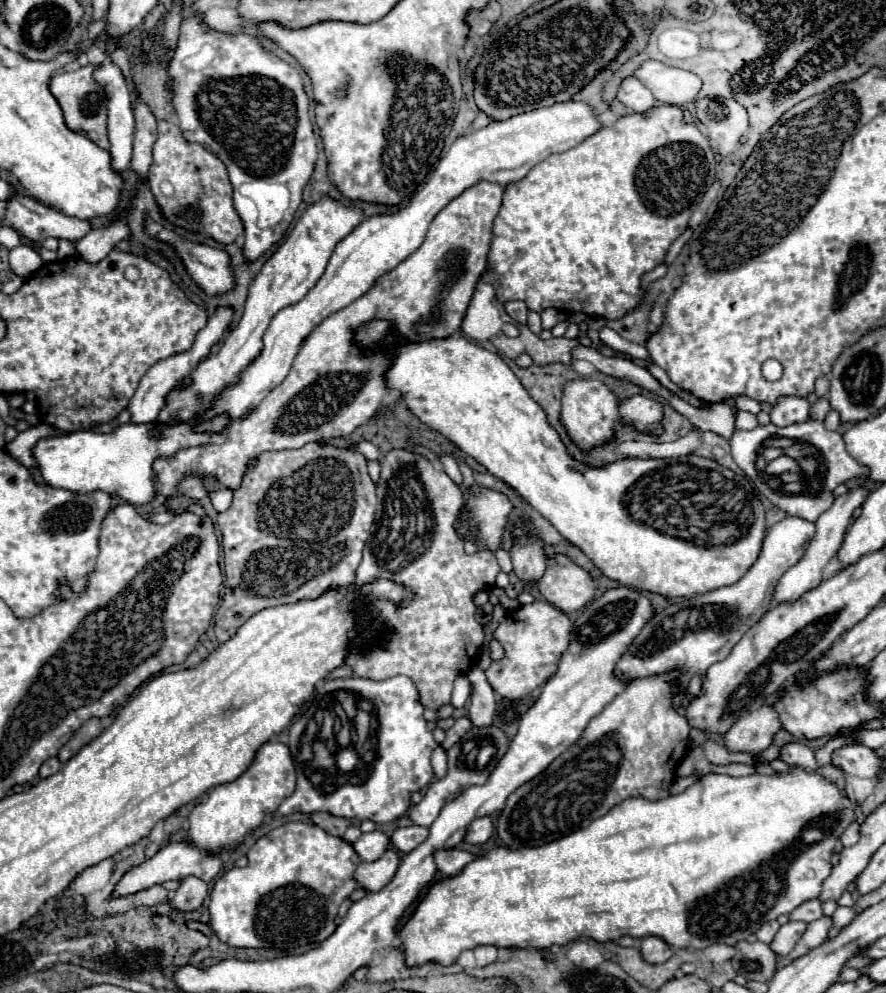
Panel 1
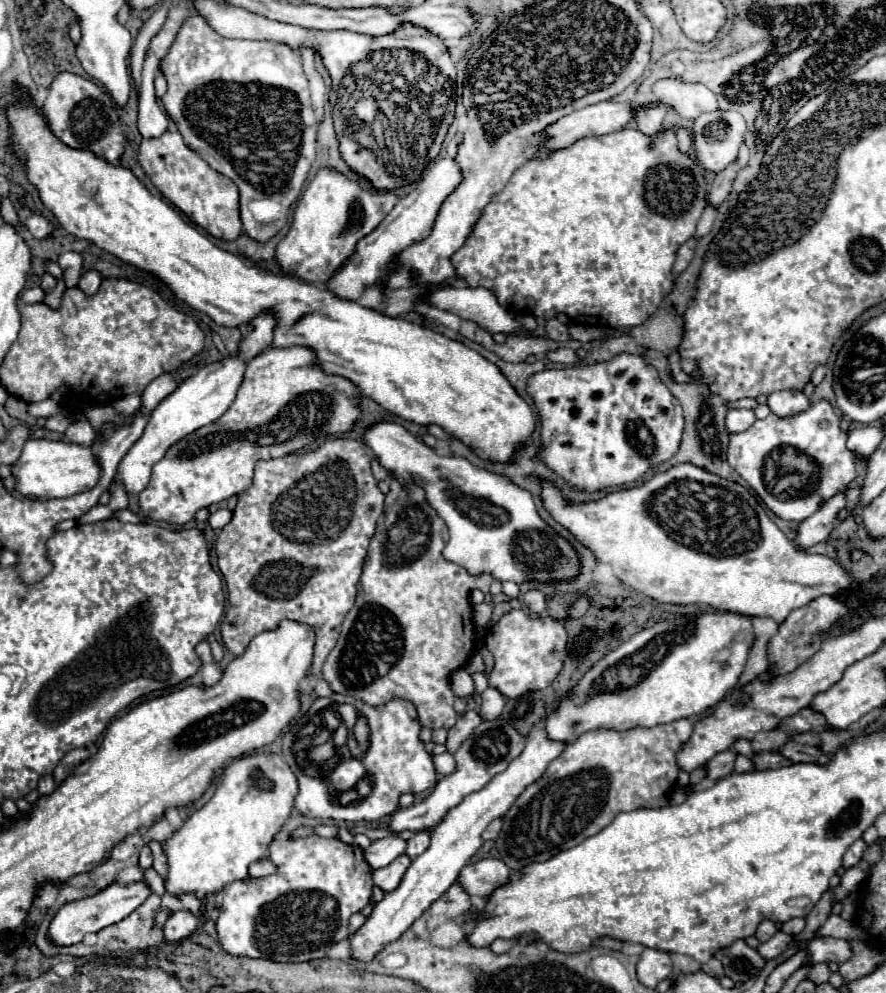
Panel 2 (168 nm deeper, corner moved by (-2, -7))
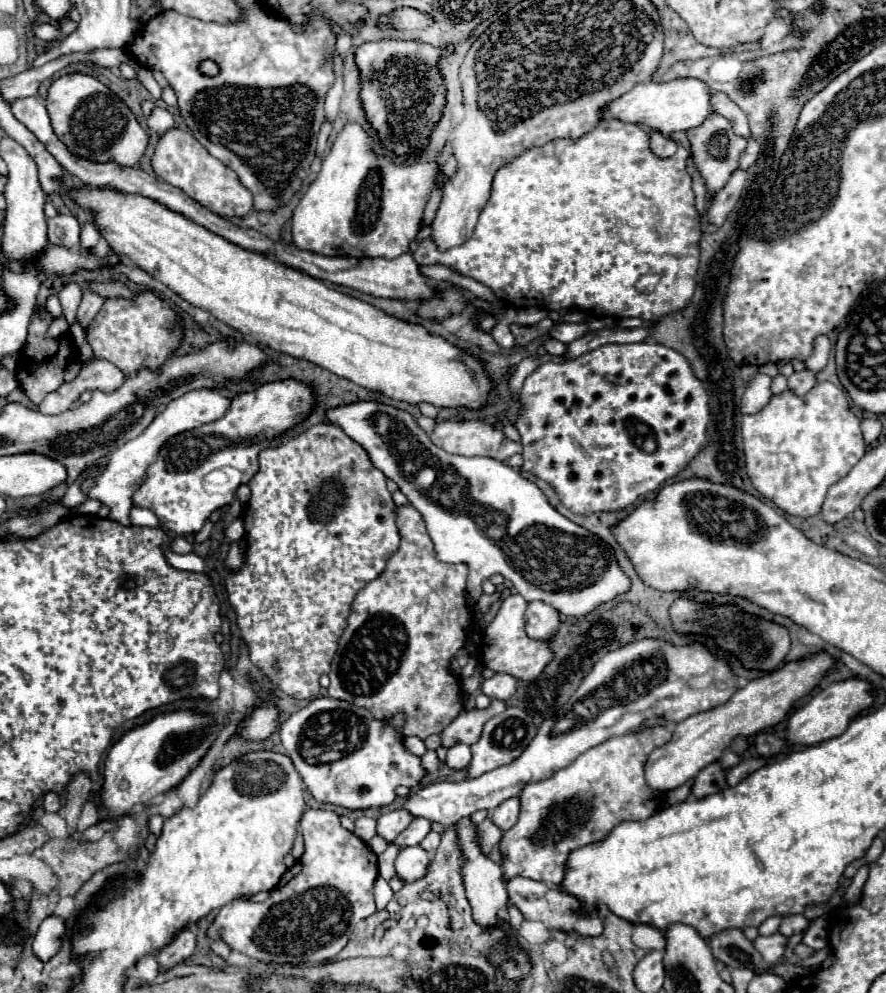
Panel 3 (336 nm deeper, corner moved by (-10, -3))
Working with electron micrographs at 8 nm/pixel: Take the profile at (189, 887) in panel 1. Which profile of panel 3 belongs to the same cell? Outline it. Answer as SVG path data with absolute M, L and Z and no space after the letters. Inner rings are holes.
M185 927L183 931L179 931L179 935L175 935L175 939L171 939L171 943L167 943L167 947L163 947L159 951L159 967L161 969L169 969L173 965L177 965L179 961L187 959L195 949L195 929L193 927Z

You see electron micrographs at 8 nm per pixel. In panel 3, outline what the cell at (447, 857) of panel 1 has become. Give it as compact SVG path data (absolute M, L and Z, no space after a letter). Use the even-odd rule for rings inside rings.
M515 877L515 879L507 879L507 893L509 893L509 905L515 905L525 919L533 919L533 921L541 921L551 929L561 929L561 931L577 931L585 937L597 937L603 933L603 921L597 915L577 915L577 899L563 893L559 887L551 887L533 879L525 879L525 877Z

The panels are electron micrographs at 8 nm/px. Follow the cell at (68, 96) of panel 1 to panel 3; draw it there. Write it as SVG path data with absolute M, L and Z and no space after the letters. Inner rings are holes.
M83 73L61 75L53 81L47 95L47 111L55 135L73 155L91 161L115 161L133 167L147 149L147 133L137 123L129 107L99 79Z

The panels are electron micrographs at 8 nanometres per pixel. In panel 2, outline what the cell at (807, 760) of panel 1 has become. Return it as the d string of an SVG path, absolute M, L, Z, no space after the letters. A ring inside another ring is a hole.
M771 751L755 753L753 763L755 763L755 769L757 769L757 771L763 771L763 769L777 769L777 767L791 765L791 763L787 763L787 759L783 759L783 755L779 755L779 753L771 753Z

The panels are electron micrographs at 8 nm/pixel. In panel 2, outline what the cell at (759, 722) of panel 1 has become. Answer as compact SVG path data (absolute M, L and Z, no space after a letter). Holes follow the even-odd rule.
M727 749L727 751L721 751L719 755L715 755L711 761L705 763L705 769L707 769L707 777L713 779L713 781L719 781L727 775L733 773L733 761L735 761L737 753Z

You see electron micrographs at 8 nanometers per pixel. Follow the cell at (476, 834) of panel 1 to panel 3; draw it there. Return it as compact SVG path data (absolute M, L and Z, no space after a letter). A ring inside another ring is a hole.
M511 797L511 799L503 801L499 807L495 807L491 811L491 821L501 831L509 831L517 823L517 815L519 815L519 799Z

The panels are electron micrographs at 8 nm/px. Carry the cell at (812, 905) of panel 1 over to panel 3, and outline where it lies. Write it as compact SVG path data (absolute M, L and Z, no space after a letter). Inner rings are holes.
M787 915L783 917L781 921L781 927L779 927L779 933L791 937L791 935L797 935L801 931L805 931L809 925L809 919L805 915Z

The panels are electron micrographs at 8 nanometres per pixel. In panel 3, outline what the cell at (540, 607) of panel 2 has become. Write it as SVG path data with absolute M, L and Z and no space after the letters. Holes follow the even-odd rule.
M533 601L529 603L525 611L525 623L527 623L527 635L533 639L553 639L557 625L561 617L549 603Z

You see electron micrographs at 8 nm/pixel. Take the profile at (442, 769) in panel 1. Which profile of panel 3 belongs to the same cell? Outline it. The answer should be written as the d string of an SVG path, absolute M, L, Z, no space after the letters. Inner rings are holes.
M453 745L449 751L447 751L447 759L445 763L451 767L451 769L465 769L471 761L471 751L467 745Z

